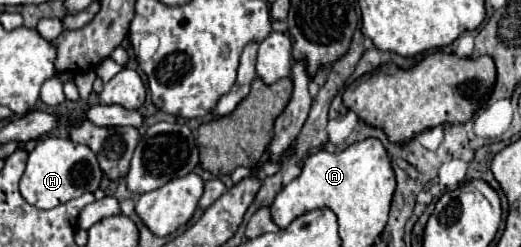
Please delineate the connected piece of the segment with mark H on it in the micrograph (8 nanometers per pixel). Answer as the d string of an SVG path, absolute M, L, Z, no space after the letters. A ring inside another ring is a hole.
M49 136L49 138L43 138L29 154L19 190L29 204L49 210L73 198L79 198L85 192L95 192L101 180L103 180L103 170L89 146L73 142L71 138Z

